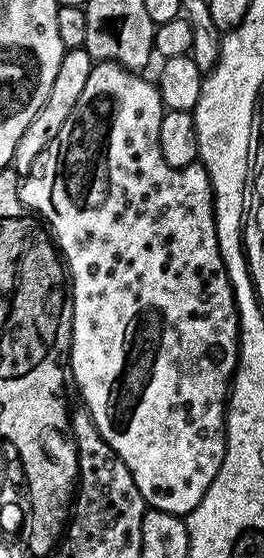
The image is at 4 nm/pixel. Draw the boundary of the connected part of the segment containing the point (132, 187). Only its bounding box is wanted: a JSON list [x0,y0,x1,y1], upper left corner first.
[18,62,242,517]

